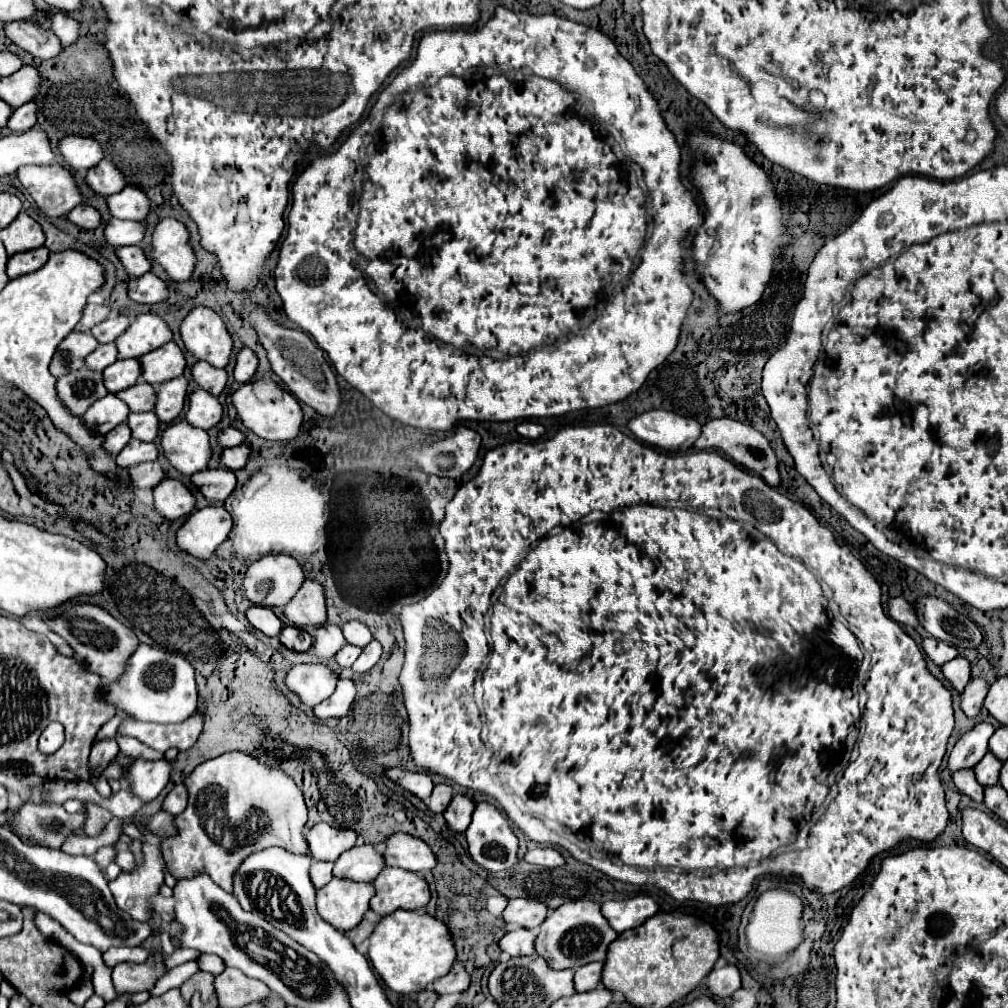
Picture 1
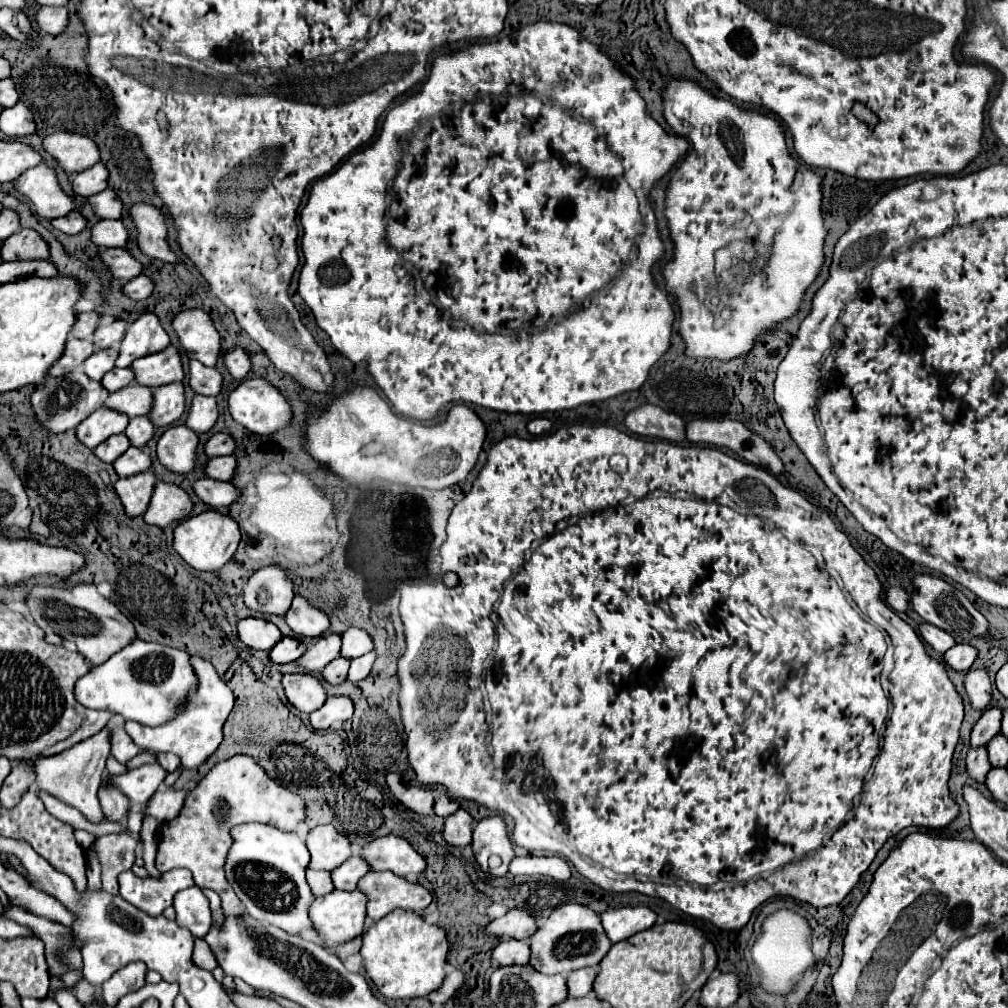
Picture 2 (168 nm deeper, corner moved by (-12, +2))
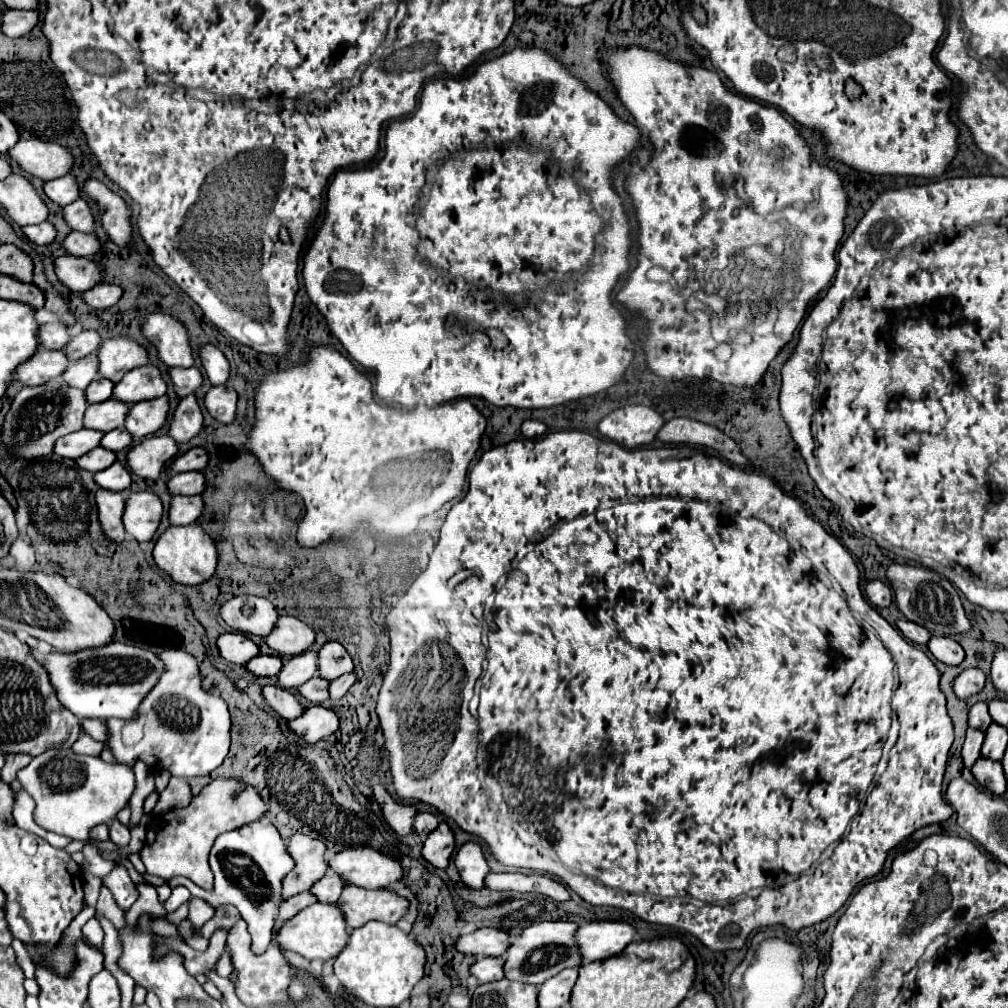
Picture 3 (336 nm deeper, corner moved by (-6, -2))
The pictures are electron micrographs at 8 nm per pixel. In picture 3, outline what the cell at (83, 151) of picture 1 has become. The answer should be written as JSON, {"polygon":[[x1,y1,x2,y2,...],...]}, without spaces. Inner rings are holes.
{"polygon":[[41,139,19,141,13,149,7,151,7,155,21,167,23,173,41,181,63,177,71,171,73,165,73,157,67,149]]}

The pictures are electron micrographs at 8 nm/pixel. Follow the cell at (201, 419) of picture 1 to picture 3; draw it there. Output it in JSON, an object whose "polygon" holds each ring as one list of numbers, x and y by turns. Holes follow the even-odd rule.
{"polygon":[[187,395,179,399,179,405,173,413,173,421,169,425,169,437,175,439,175,443,187,443,191,437,199,433,203,425,203,415,201,407,195,399,195,395]]}

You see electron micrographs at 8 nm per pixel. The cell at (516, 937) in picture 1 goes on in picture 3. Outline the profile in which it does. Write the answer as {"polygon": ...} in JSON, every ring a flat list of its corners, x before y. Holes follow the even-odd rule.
{"polygon":[[477,959,471,967,469,973,479,979,479,983,489,983,501,979,501,963,503,959]]}

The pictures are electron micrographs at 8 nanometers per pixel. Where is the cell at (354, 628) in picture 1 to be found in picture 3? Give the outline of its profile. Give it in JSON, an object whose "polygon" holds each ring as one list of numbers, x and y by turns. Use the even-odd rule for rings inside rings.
{"polygon":[[329,641,325,643,319,653,319,665,317,665,317,673,321,679,337,679,341,677,343,673,349,673,353,671,353,661,349,657,349,653,345,651,345,647,337,641]]}

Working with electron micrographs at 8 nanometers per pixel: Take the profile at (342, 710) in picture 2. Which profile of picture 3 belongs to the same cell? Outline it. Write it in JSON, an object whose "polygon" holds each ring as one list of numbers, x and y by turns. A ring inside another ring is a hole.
{"polygon":[[309,705,301,717,287,723,289,731,301,737,305,743,317,743,339,729,339,717,333,709,325,709,323,705]]}

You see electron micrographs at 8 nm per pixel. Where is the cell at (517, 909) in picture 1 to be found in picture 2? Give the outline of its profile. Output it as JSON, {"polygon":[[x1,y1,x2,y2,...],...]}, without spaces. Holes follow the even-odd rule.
{"polygon":[[511,909,507,915,493,919,487,925,487,931,497,937,513,937,521,941,529,941,537,931,537,919,525,909]]}

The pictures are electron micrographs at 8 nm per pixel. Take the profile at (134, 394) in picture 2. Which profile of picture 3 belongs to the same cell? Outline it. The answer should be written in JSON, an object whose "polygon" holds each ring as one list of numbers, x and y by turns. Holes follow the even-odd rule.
{"polygon":[[117,399,93,403,85,411,83,427,97,429,97,431,103,431,103,433,113,431,117,427,123,427,125,411,129,411,129,407,125,407,125,403,117,403]]}

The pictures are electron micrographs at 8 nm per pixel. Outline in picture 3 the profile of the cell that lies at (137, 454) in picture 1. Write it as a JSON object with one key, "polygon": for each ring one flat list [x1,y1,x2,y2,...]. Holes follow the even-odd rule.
{"polygon":[[113,463,113,467,107,467,105,471,97,471,93,475,93,481,107,491,125,491,131,485,131,475,121,463]]}

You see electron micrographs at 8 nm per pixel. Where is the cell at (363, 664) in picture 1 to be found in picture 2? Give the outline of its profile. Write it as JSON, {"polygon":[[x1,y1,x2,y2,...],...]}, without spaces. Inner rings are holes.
{"polygon":[[371,651,371,653,367,653,367,655,363,655,363,657,355,659,355,661,351,661,351,669,349,669,349,677,347,679,353,681,353,683,365,679,371,673,371,667,375,663,375,657,377,657,375,651]]}

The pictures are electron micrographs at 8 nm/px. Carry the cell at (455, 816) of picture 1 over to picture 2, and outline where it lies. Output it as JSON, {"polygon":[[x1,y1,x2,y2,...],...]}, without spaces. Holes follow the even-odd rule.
{"polygon":[[459,809,447,817,443,827,443,837,447,843,465,847,471,843,471,833,473,833,473,817,465,809]]}

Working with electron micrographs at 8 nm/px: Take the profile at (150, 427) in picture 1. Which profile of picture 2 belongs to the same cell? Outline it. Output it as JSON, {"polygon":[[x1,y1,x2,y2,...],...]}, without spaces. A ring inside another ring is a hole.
{"polygon":[[149,417,131,419,127,425,127,431,125,431,131,445,135,445,135,447,145,447,145,443,153,437,153,433,155,433,155,425]]}

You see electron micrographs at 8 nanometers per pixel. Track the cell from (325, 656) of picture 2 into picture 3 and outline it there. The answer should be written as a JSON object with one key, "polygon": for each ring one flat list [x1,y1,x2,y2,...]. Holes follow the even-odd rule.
{"polygon":[[305,651,283,663,281,671,277,673,277,681,283,689,291,689,309,681,313,675,317,675,317,653]]}

